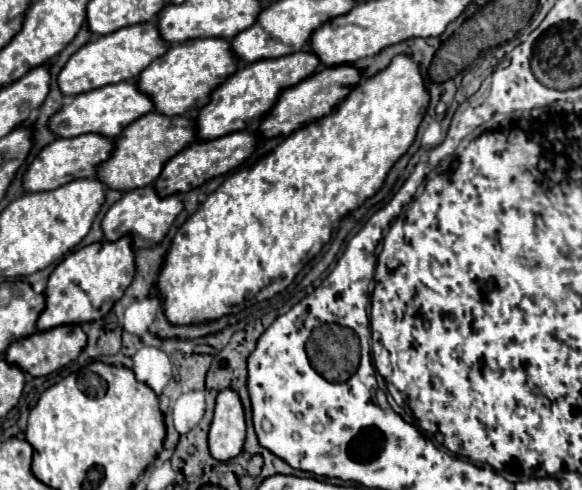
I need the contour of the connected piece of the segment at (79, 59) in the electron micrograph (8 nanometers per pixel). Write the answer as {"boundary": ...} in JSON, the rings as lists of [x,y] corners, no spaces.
{"boundary":[[[154,22],[126,26],[112,34],[92,38],[76,54],[72,54],[66,66],[60,70],[56,78],[58,88],[62,96],[76,96],[92,88],[102,88],[102,86],[124,82],[124,80],[134,80],[150,62],[160,58],[166,52],[166,48],[168,44],[160,38]]]}

